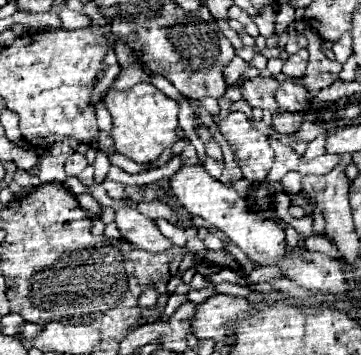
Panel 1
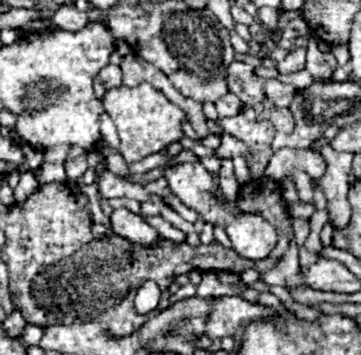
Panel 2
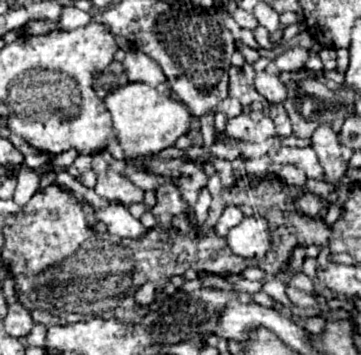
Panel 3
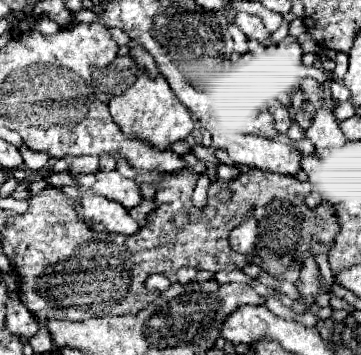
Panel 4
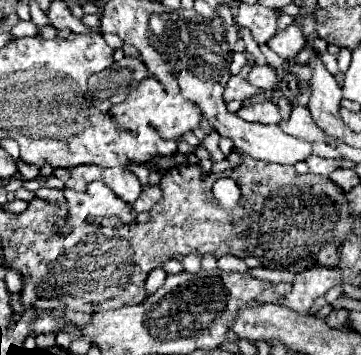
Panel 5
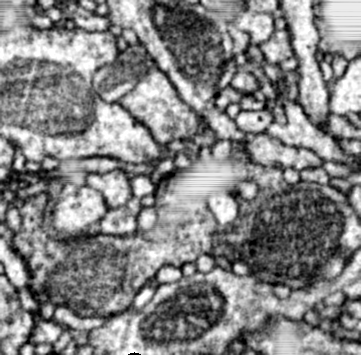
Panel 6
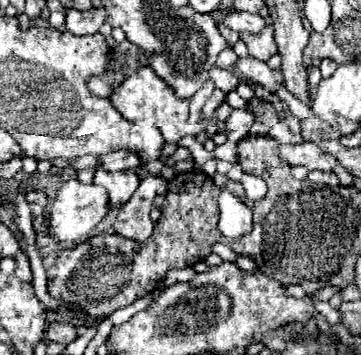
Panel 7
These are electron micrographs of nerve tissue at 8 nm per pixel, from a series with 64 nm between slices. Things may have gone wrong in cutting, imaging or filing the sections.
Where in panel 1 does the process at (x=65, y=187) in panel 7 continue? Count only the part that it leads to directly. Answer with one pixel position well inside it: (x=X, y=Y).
(x=136, y=229)

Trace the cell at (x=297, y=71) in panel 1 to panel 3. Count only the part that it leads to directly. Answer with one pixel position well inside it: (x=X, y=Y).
(x=294, y=59)

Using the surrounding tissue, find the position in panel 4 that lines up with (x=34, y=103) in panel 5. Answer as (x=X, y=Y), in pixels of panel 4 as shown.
(x=38, y=96)

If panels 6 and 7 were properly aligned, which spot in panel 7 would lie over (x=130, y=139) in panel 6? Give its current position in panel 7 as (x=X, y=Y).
(x=140, y=138)

